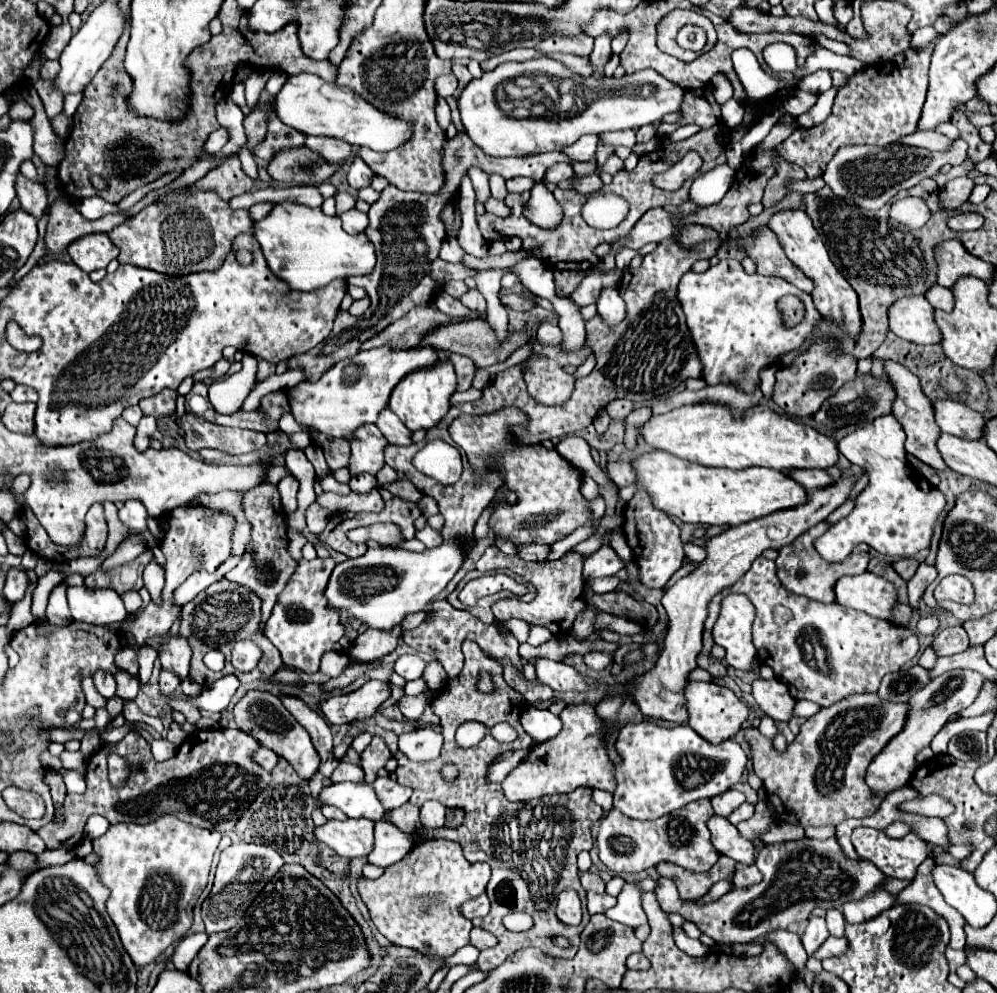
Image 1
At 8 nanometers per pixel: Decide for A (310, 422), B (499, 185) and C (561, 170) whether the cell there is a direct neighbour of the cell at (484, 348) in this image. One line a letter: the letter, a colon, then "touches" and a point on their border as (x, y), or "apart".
A: touches (429, 344)
B: apart
C: apart

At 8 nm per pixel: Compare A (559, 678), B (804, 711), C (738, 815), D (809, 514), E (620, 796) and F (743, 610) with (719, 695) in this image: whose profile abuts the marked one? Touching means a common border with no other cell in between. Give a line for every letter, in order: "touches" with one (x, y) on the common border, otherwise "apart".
A: apart
B: apart
C: apart
D: touches (685, 702)
E: touches (705, 738)
F: apart

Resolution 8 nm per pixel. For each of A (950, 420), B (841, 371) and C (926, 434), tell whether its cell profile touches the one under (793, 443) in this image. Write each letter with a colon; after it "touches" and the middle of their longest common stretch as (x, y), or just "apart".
A: apart
B: touches (791, 417)
C: apart

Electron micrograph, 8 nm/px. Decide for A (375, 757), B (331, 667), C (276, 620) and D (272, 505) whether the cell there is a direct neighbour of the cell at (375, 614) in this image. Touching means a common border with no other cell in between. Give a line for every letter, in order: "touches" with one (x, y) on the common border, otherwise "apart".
A: apart
B: apart
C: touches (324, 591)
D: apart

